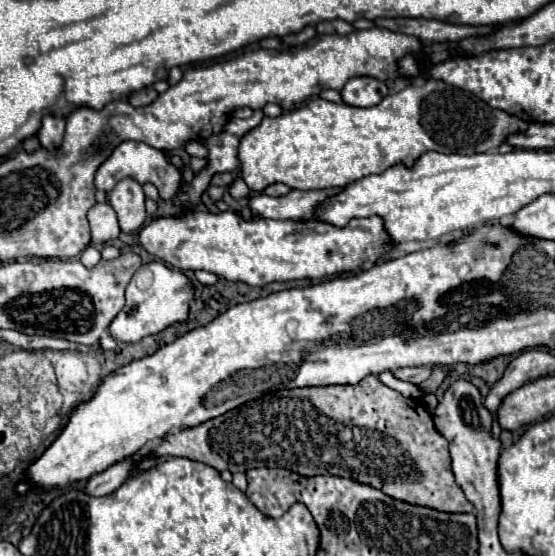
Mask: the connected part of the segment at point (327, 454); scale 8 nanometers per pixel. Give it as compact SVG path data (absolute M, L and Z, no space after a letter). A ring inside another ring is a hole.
M378 375L364 377L358 385L304 387L266 393L264 397L248 401L216 419L168 433L156 449L138 457L138 465L144 459L160 459L168 455L200 461L216 471L230 469L230 473L244 473L252 467L282 467L304 477L340 475L372 485L382 493L412 505L424 505L448 513L470 513L474 509L460 485L454 481L448 441L434 429L428 409L422 401L406 399L398 391L386 387Z

